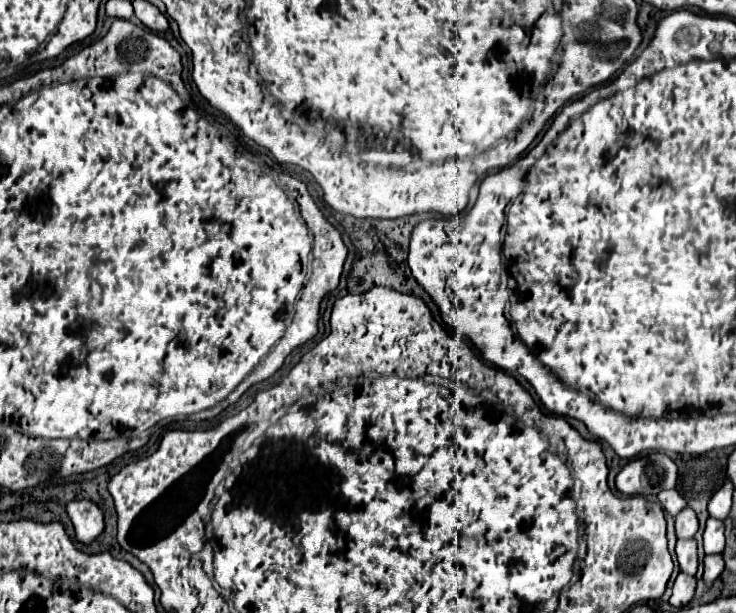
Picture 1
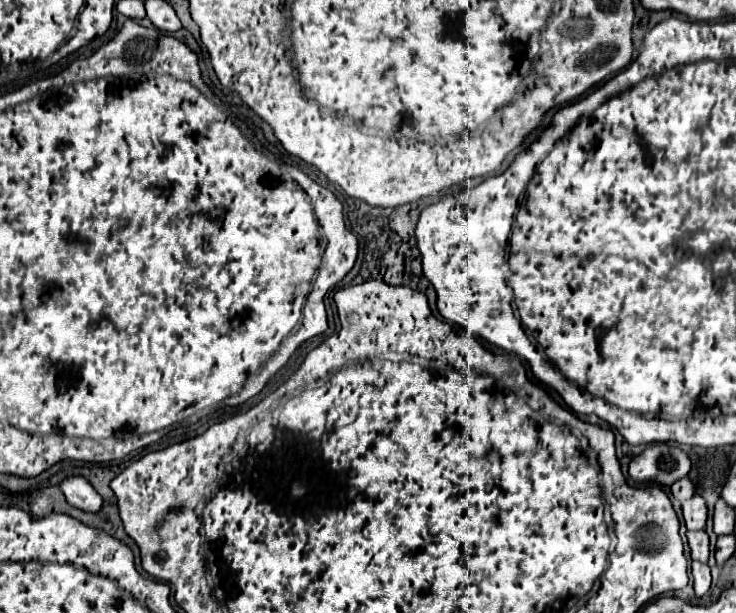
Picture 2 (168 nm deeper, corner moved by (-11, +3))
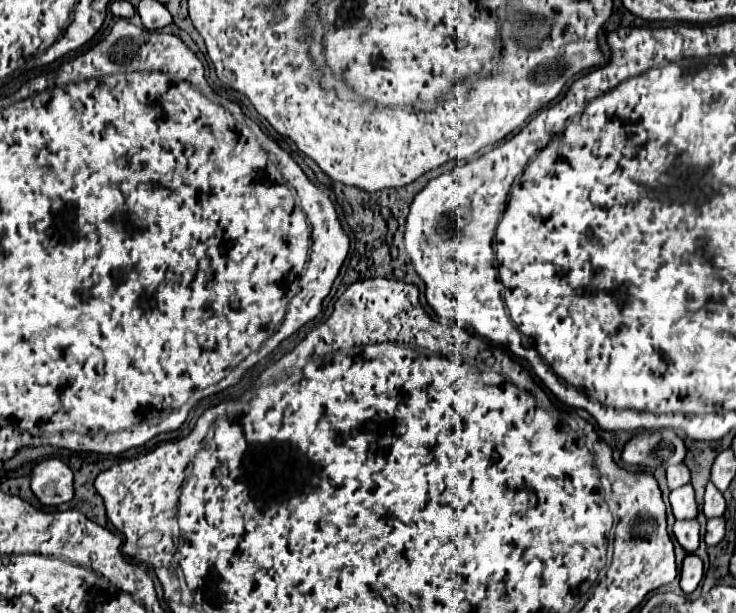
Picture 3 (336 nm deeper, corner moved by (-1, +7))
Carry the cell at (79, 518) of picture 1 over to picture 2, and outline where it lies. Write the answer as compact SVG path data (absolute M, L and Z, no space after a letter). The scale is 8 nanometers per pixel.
M67 477L67 479L63 479L61 481L61 491L63 491L67 503L81 509L81 511L97 513L101 509L101 505L103 505L101 495L83 477Z

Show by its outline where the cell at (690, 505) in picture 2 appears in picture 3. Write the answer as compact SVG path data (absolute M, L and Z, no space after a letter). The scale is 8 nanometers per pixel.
M683 485L679 489L673 489L669 495L671 509L675 519L695 519L697 517L697 503L695 503L695 491L691 485Z

